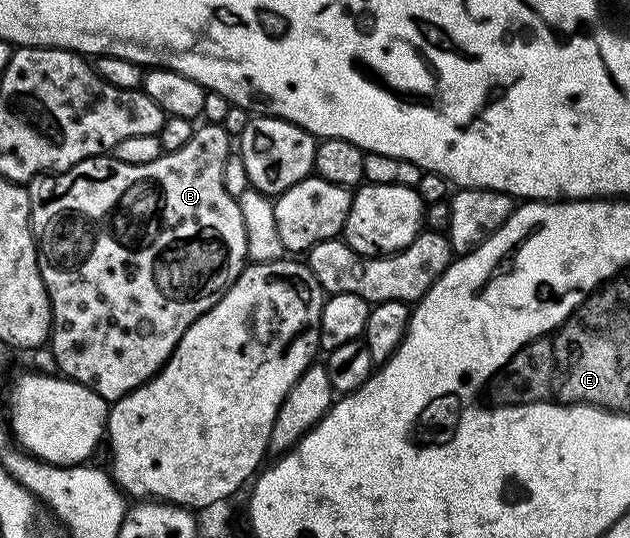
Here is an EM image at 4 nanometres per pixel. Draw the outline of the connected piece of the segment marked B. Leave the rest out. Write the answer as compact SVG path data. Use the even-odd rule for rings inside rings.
M201 124L201 126L198 125L196 129L194 129L191 140L187 140L187 144L183 144L183 148L163 152L158 158L151 160L151 164L123 164L123 160L119 160L112 156L84 158L83 160L79 160L79 164L75 164L71 168L67 168L60 172L39 174L27 183L29 199L31 200L31 216L29 217L29 223L33 225L33 239L37 242L37 263L39 264L39 272L43 276L43 284L49 293L49 303L51 304L51 312L53 313L53 328L49 332L49 342L51 343L51 347L53 346L53 358L57 361L58 368L56 367L56 369L60 371L64 377L71 378L73 381L83 384L87 388L91 388L91 392L103 396L105 401L110 404L117 402L123 396L127 396L135 388L139 388L143 383L148 382L149 379L156 376L156 374L164 368L165 361L167 361L175 352L179 340L183 340L183 332L187 332L187 328L191 328L191 324L195 324L195 320L199 320L199 316L203 316L207 313L207 311L220 300L221 295L228 290L230 284L245 271L248 259L247 228L244 227L243 213L240 212L238 199L228 194L228 190L224 184L224 166L227 164L228 158L231 155L229 142L231 142L231 135L226 132L220 124Z

